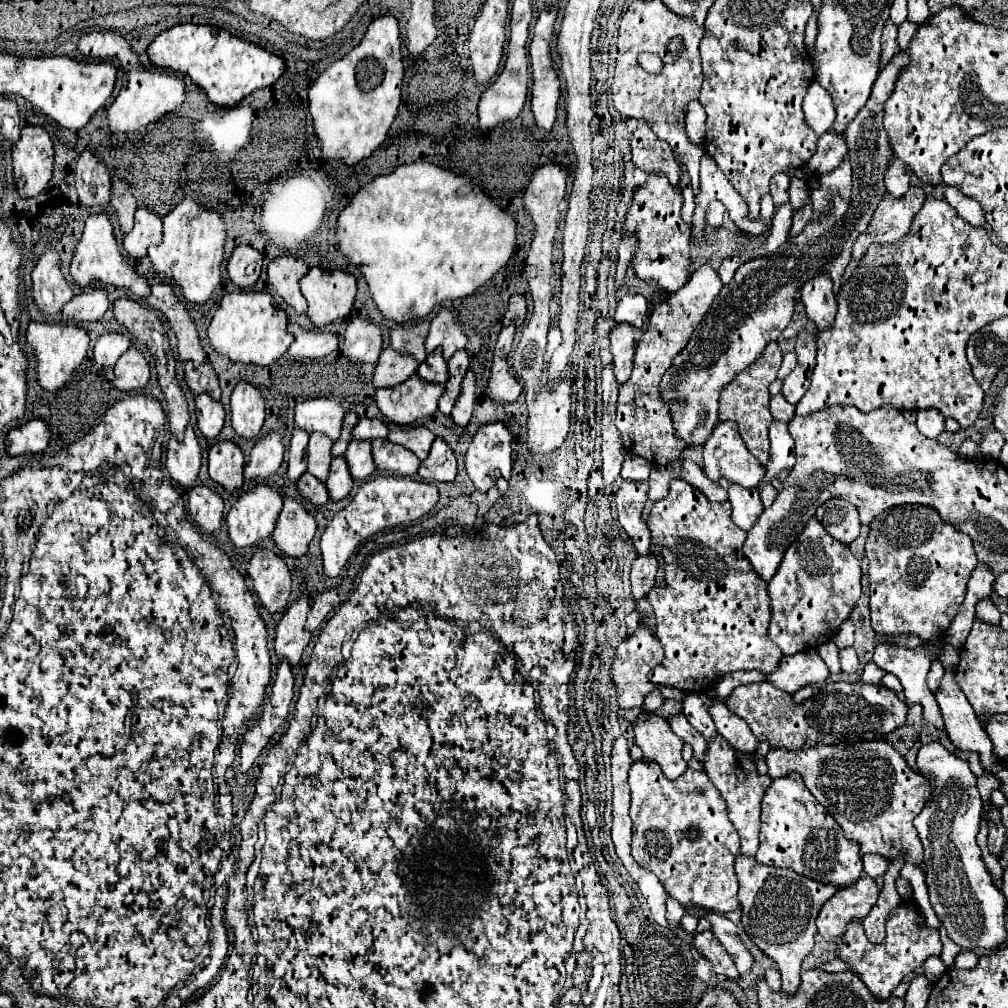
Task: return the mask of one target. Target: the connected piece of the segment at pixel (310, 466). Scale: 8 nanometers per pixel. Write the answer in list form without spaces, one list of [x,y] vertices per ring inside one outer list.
[[[313,433],[307,445],[307,471],[323,483],[327,481],[327,475],[329,475],[331,445],[333,441],[321,433]]]

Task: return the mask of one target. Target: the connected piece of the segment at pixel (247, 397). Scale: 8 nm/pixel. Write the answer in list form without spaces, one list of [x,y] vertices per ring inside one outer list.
[[[237,383],[231,395],[231,425],[243,439],[257,439],[265,421],[261,393],[249,383]]]

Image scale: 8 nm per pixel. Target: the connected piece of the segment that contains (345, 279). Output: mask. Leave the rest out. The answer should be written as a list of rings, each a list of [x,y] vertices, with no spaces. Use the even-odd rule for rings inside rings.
[[[313,267],[299,285],[309,303],[307,317],[315,327],[323,327],[349,315],[357,293],[357,281],[351,273],[323,271],[321,267]]]

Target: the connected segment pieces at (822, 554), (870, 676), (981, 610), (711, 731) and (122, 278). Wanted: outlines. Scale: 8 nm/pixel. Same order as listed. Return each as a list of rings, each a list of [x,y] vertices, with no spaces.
[[[809,519],[801,537],[785,551],[777,573],[767,583],[767,593],[771,605],[767,635],[781,653],[795,655],[805,649],[817,649],[835,635],[861,595],[859,559],[847,545],[835,541],[817,519]]]
[[[871,661],[871,663],[865,665],[861,679],[863,679],[863,683],[879,683],[885,675],[887,675],[887,671],[881,671],[881,669]]]
[[[990,597],[982,599],[981,603],[977,603],[975,611],[977,611],[977,617],[979,617],[981,621],[985,621],[985,623],[999,623],[1001,613],[999,613],[999,609],[993,605]]]
[[[689,693],[683,701],[683,713],[687,717],[687,721],[709,741],[717,739],[719,733],[717,733],[717,727],[707,711],[707,707],[711,705],[711,699],[707,695],[701,695],[701,693]]]
[[[97,213],[97,215],[87,217],[83,237],[77,243],[73,259],[71,259],[71,265],[69,265],[69,273],[73,275],[73,281],[81,289],[85,289],[87,285],[91,285],[93,281],[99,281],[101,285],[125,287],[137,299],[143,299],[143,297],[147,297],[151,293],[147,281],[141,275],[137,275],[133,267],[125,265],[125,261],[123,261],[123,257],[121,257],[121,253],[119,253],[119,249],[115,245],[115,235],[113,235],[111,221],[107,219],[105,213]]]

